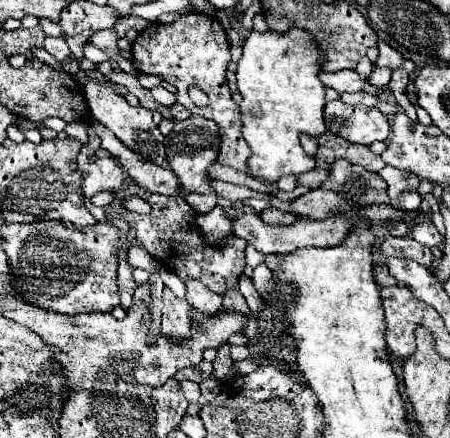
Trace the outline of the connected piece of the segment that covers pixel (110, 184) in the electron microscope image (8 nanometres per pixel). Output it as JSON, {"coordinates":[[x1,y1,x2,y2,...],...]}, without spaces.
{"coordinates":[[89,126,89,142,77,156,77,165,84,178,85,200,91,200,101,190,119,190,125,182,125,172,121,170,121,166,117,166,117,160,98,159,95,163,89,163,90,158,85,158,94,154,100,147,99,136]]}

